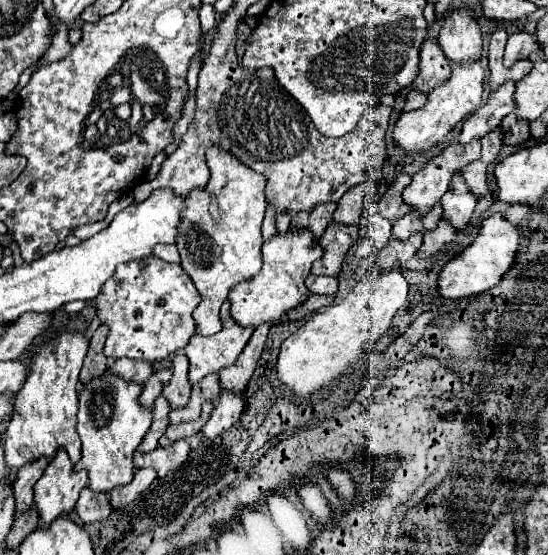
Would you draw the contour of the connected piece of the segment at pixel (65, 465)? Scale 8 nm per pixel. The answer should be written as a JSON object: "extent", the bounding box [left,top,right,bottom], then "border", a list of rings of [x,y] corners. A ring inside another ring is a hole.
{"extent":[34,450,86,526],"border":[[[58,450],[58,454],[54,454],[42,478],[34,486],[34,504],[38,506],[40,518],[46,526],[74,508],[86,480],[84,470],[74,472],[74,464],[66,450]]]}

